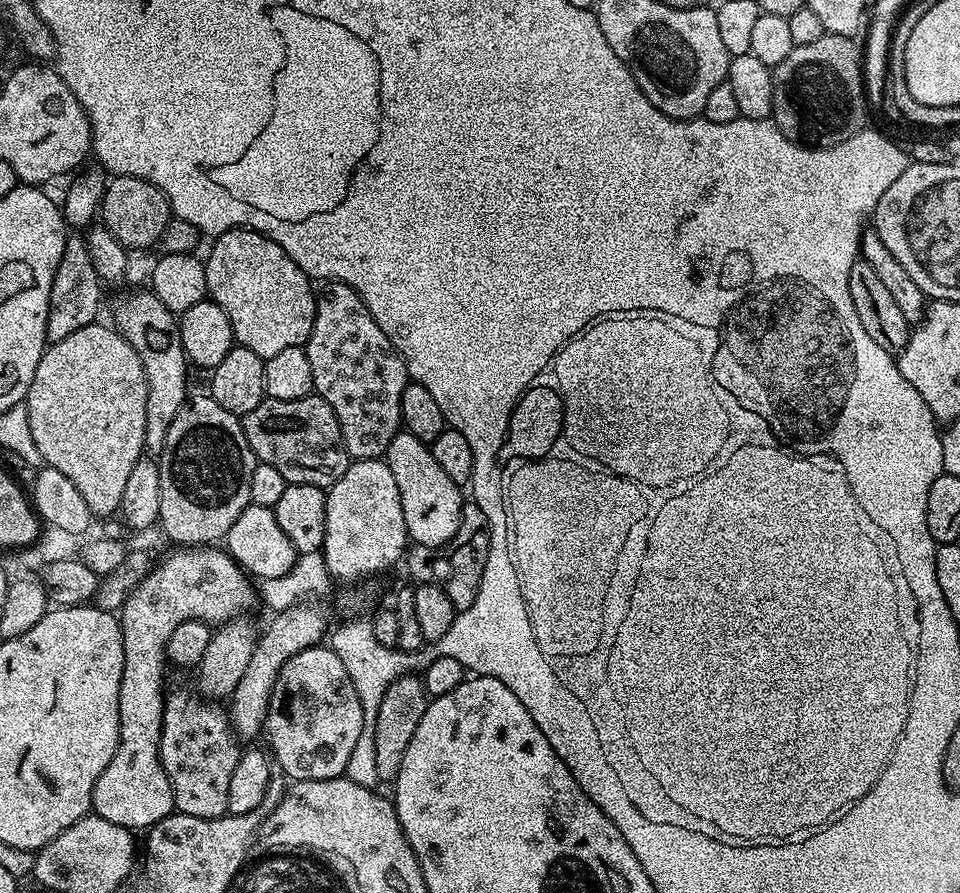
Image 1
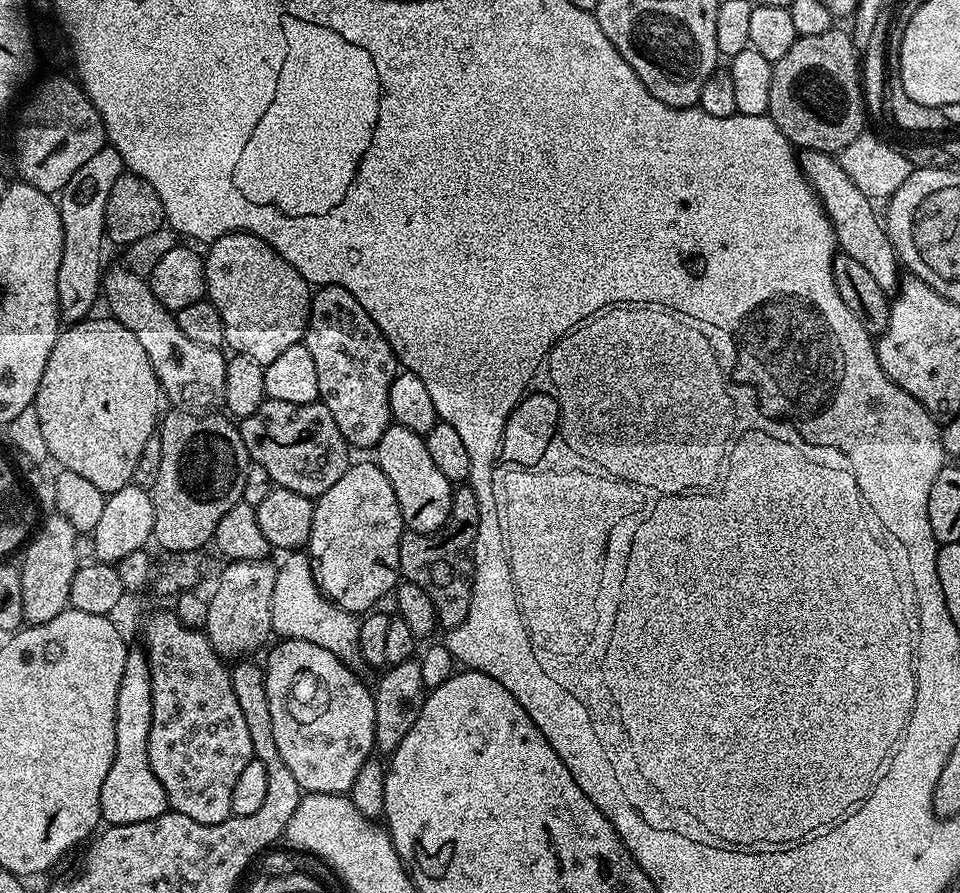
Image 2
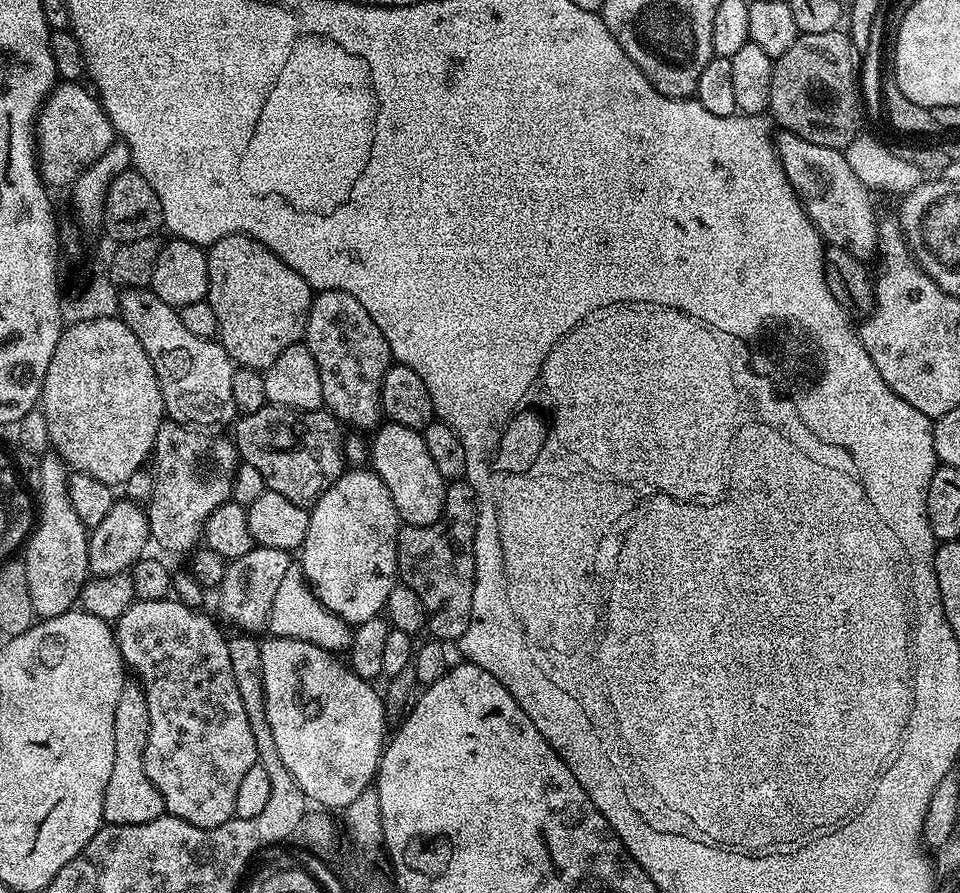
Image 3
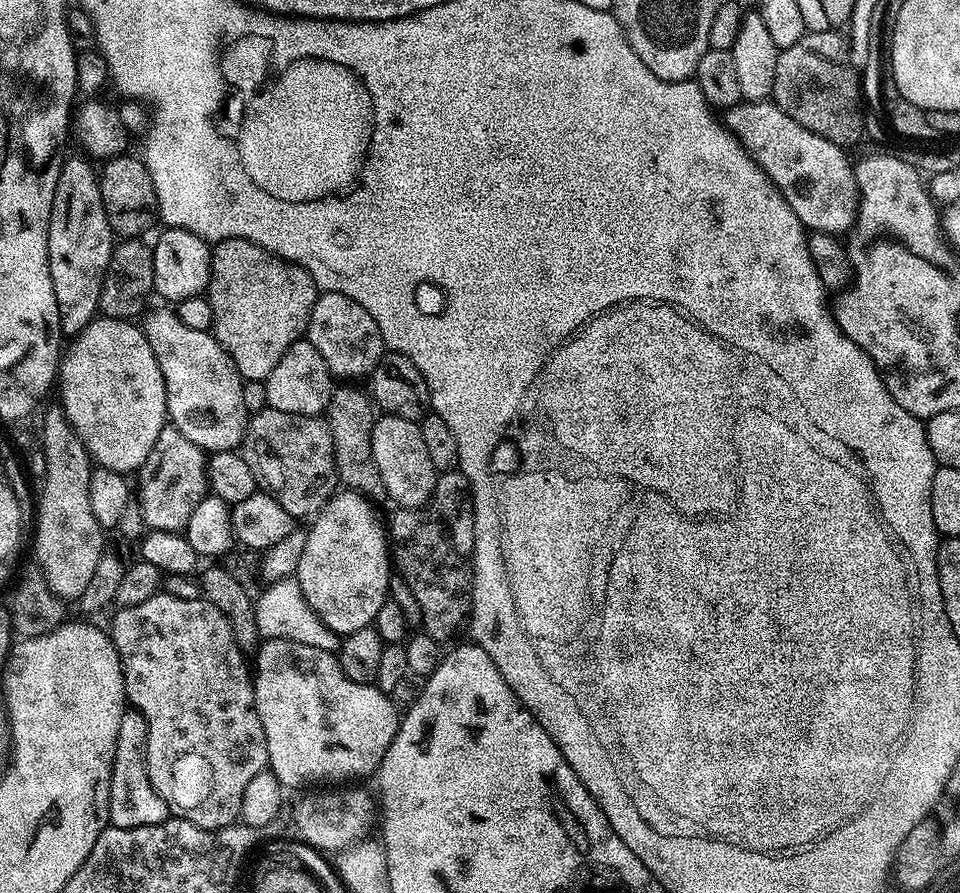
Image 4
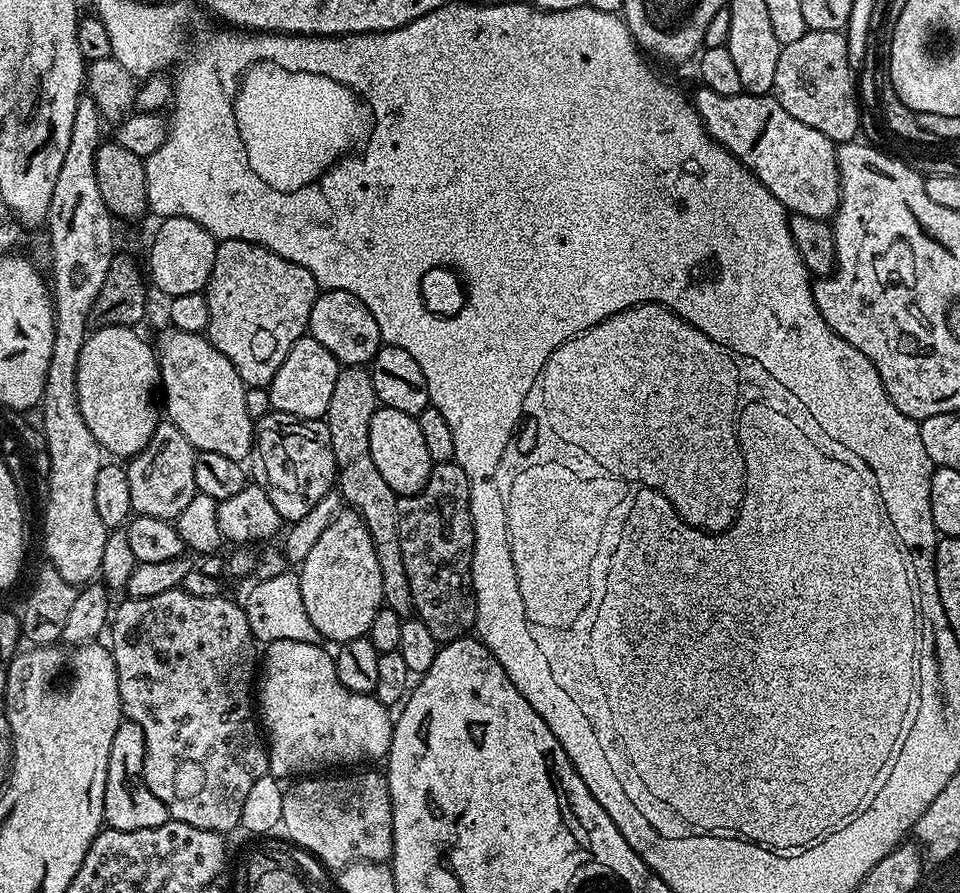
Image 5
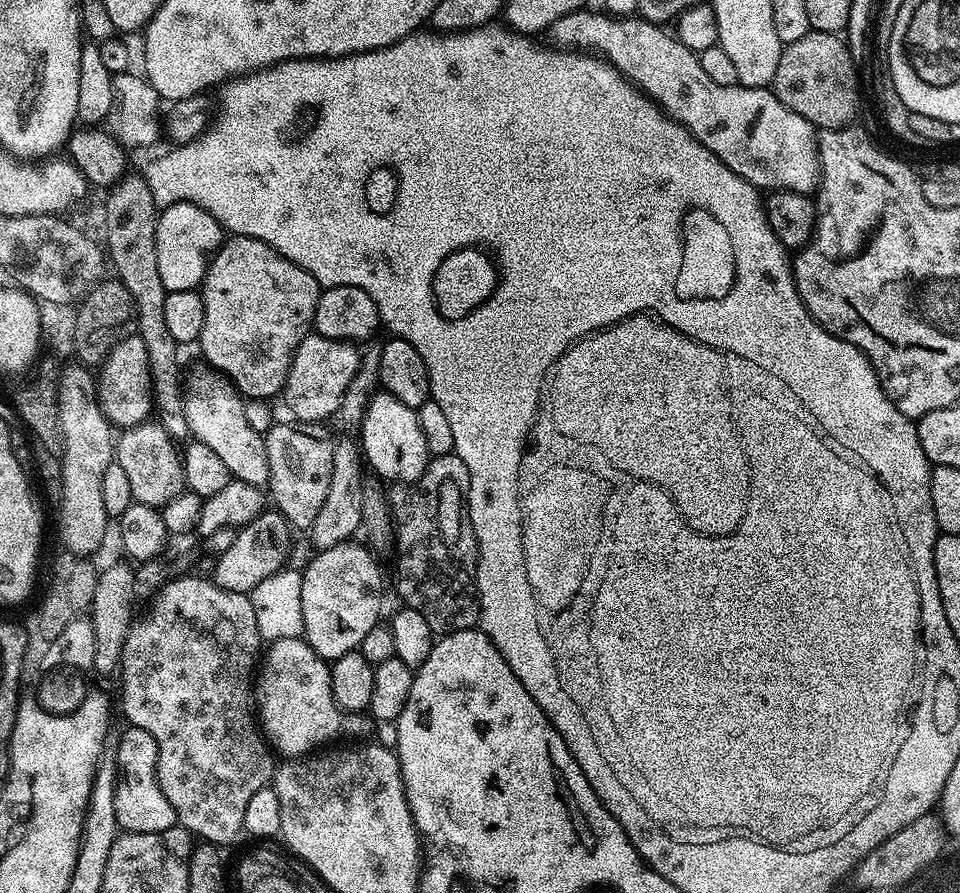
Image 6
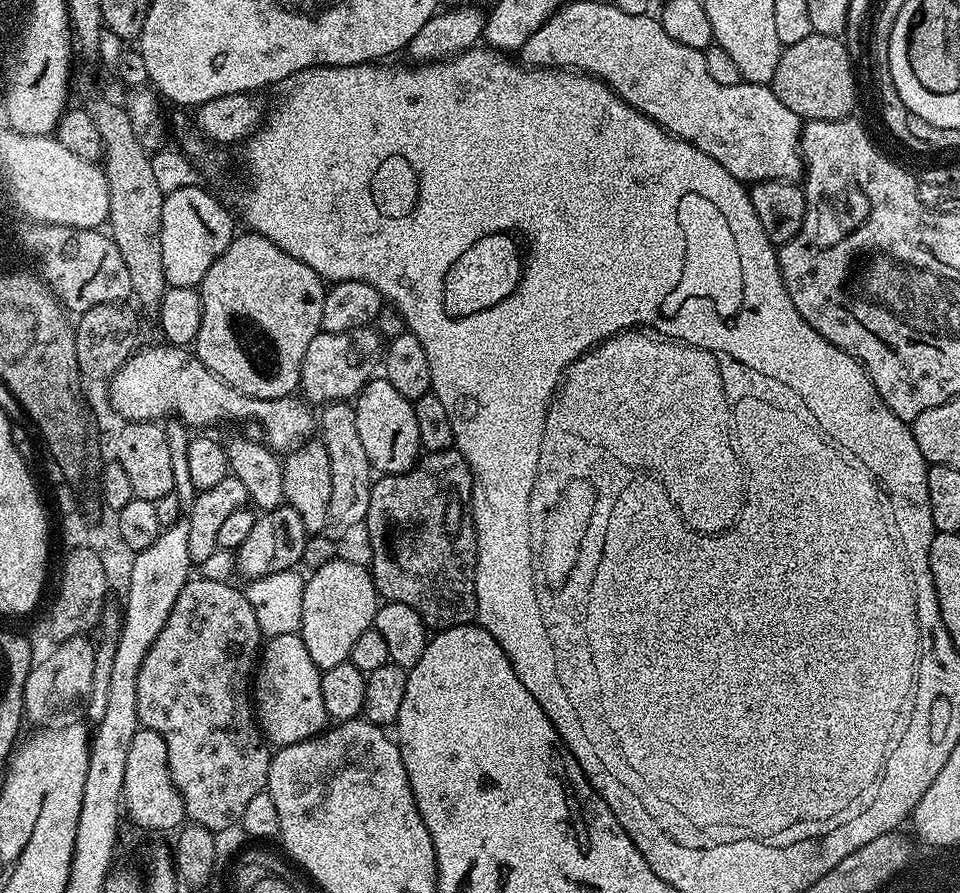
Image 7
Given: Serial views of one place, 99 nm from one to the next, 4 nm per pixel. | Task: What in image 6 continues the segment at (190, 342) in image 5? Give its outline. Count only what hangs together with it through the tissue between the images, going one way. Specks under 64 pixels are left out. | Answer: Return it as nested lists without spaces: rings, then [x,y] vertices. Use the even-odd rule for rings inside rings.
[[[211,367],[196,368],[186,376],[186,391],[183,393],[185,418],[192,440],[210,446],[222,457],[226,470],[233,478],[264,486],[268,483],[268,459],[264,437],[246,422],[243,409],[245,397],[236,391],[236,385],[227,376]]]

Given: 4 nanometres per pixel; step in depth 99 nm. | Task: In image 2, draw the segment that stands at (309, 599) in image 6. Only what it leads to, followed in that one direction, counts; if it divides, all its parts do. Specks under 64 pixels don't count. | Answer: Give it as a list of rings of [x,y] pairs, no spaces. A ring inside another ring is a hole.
[[[374,462],[349,463],[348,469],[315,501],[314,522],[306,551],[314,565],[314,575],[320,591],[339,608],[353,614],[367,614],[377,607],[384,595],[391,593],[401,583],[398,546],[406,531],[404,519],[398,510],[398,498],[394,498],[394,486],[386,474]]]

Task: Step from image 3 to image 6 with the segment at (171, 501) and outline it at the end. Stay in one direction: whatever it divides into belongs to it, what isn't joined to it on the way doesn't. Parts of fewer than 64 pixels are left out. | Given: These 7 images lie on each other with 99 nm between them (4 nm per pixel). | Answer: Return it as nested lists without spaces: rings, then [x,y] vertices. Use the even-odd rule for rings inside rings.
[[[145,422],[123,429],[114,444],[114,463],[122,466],[122,471],[128,476],[130,494],[135,503],[163,509],[165,504],[185,491],[181,449],[159,422]]]

